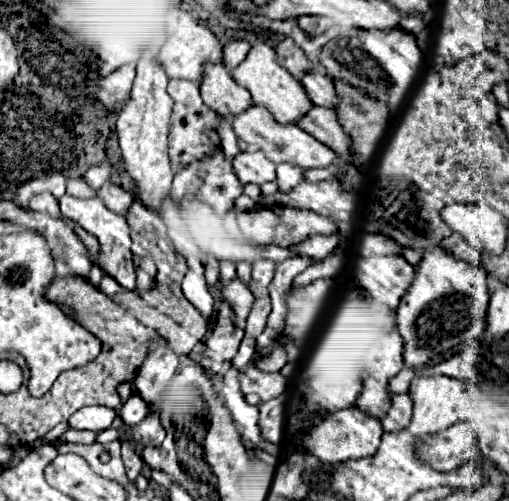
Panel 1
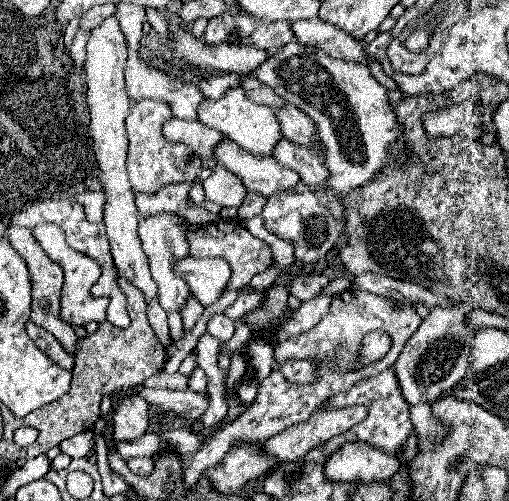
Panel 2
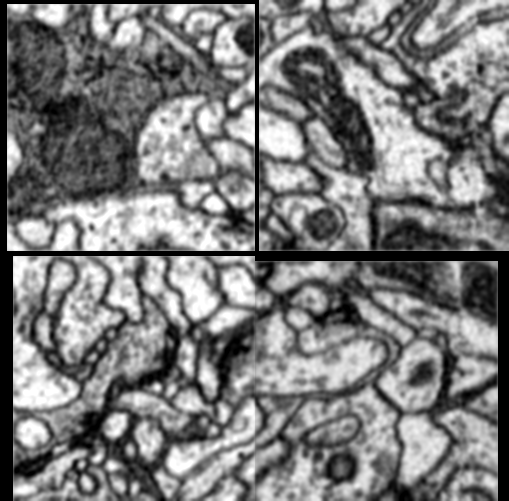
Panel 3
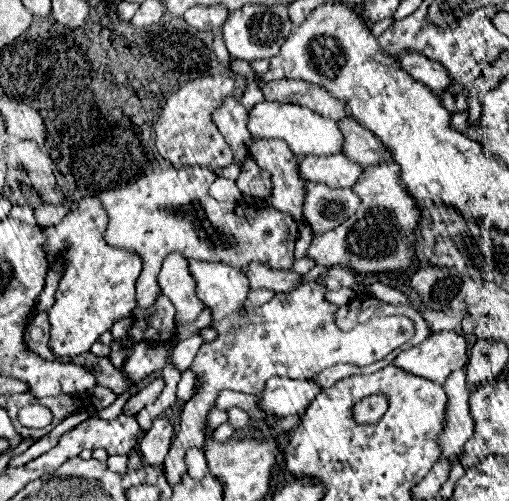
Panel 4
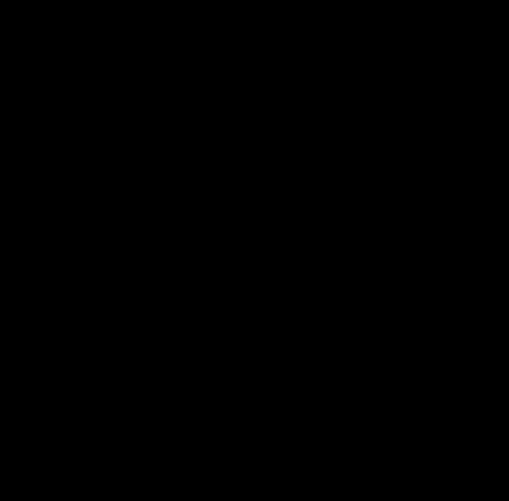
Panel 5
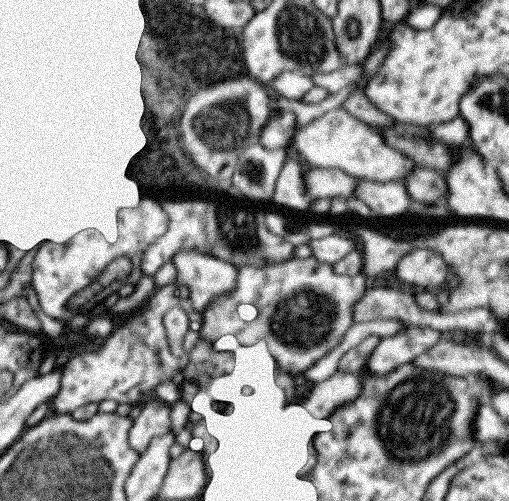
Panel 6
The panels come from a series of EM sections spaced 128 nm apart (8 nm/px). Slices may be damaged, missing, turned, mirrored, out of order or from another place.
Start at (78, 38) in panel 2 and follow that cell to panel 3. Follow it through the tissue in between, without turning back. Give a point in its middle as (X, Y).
(101, 28)

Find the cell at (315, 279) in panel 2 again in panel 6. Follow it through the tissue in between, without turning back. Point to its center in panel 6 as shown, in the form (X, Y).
(351, 266)

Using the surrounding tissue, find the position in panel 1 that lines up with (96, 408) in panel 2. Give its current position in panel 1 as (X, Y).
(126, 375)

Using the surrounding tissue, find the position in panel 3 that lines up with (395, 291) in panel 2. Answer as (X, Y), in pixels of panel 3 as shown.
(384, 301)

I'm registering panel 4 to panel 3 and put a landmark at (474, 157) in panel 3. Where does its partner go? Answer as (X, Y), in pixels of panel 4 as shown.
(484, 142)

